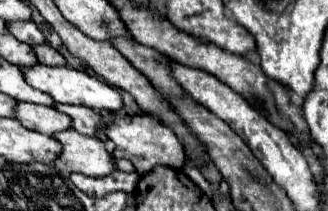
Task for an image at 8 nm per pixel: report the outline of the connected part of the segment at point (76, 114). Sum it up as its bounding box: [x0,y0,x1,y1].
[56,104,100,136]

